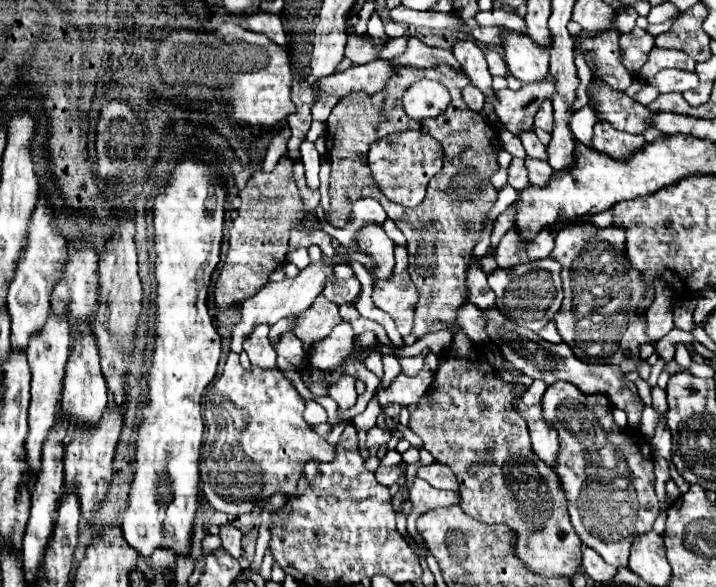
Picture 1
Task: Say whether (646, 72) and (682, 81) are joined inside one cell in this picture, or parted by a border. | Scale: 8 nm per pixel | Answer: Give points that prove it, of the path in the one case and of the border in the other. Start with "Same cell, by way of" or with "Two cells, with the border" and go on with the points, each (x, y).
Two cells, with the border (645, 81), (647, 79), (653, 78), (659, 71), (662, 71), (666, 68), (680, 69), (683, 71), (688, 71), (689, 73), (695, 72)

